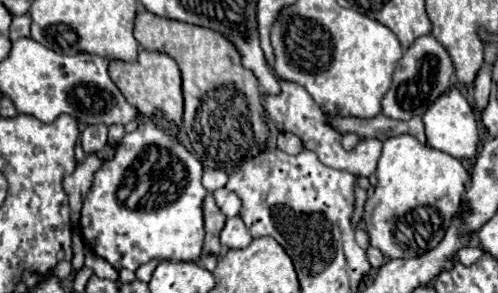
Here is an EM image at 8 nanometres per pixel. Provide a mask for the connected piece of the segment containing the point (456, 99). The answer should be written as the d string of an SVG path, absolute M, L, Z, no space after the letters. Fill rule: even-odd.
M452 85L448 91L444 91L422 115L424 127L426 127L426 137L428 137L428 145L432 149L444 151L452 157L458 159L468 159L476 153L476 145L478 145L478 125L476 125L476 117L474 117L474 109L470 107L470 103L462 97L462 93Z

